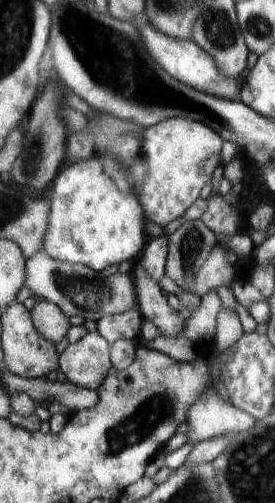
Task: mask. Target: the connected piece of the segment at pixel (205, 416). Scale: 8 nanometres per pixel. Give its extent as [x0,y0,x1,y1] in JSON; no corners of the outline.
[183,387,255,443]

